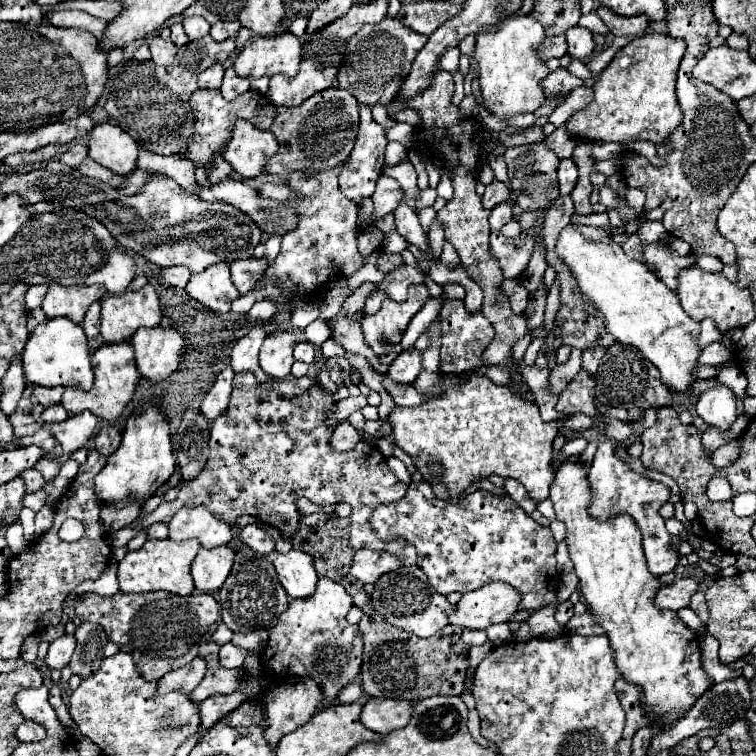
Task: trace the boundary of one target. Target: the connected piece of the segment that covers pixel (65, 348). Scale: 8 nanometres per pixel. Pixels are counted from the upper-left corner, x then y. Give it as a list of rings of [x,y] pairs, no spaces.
[[[53,317],[47,323],[37,325],[23,349],[23,375],[25,381],[33,385],[45,385],[45,387],[63,385],[87,391],[93,385],[93,369],[89,361],[87,337],[81,325],[65,317]]]

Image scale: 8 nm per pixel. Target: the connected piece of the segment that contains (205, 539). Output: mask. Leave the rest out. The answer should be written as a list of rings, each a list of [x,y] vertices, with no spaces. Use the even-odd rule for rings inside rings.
[[[195,505],[195,507],[183,507],[173,515],[169,523],[169,537],[175,541],[195,537],[199,539],[201,547],[211,549],[227,545],[233,537],[233,529],[219,517],[213,517],[213,513],[205,509],[205,505]]]

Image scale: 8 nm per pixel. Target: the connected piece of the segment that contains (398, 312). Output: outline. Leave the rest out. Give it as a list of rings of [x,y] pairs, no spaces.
[[[423,283],[409,285],[409,297],[403,303],[385,299],[377,313],[365,315],[361,319],[365,343],[373,349],[385,349],[387,345],[399,343],[411,317],[425,305],[427,299],[429,291]]]

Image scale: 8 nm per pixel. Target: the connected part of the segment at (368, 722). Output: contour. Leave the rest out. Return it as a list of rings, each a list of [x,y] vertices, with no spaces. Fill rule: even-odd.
[[[369,699],[361,711],[361,723],[381,735],[401,729],[409,723],[413,705],[403,699]]]

